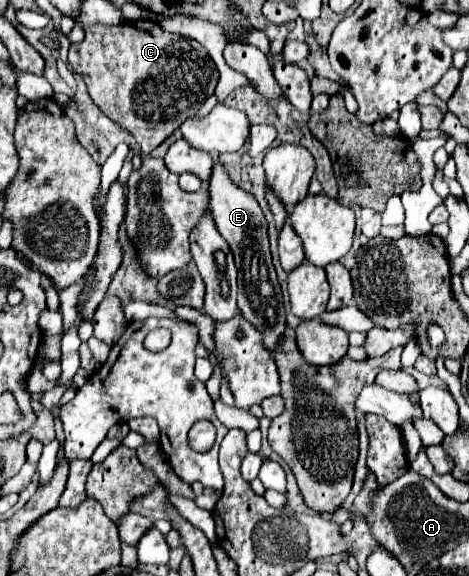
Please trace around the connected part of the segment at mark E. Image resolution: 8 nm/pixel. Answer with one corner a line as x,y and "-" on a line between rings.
215,160
213,172
209,178
209,210
211,218
219,230
219,234
227,240
235,264
239,270
239,294
237,294
237,306
243,312
243,316
263,334
263,342
269,350
275,348
277,340
285,332
285,310
283,310
283,298
281,288
277,282
277,274
271,262
269,252
269,238
267,238
267,220
265,214
257,202
257,198
251,192
245,192
239,188
231,176
225,172
225,164
221,160

